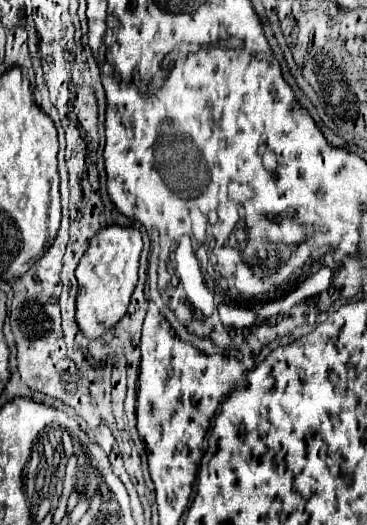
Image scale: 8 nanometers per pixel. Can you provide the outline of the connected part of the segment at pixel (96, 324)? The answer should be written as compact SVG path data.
M107 226L97 232L91 240L87 252L83 254L77 266L77 326L81 334L89 340L97 340L107 334L115 324L125 316L131 294L137 286L137 270L139 270L139 254L141 254L141 234L135 228L123 226Z

